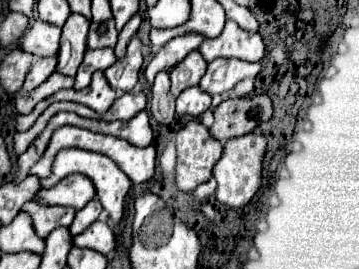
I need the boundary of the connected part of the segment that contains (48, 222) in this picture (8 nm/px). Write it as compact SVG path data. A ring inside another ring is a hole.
M25 202L21 212L27 212L33 222L33 230L39 238L45 238L59 226L69 226L75 218L75 210L63 206L39 206L37 202Z

